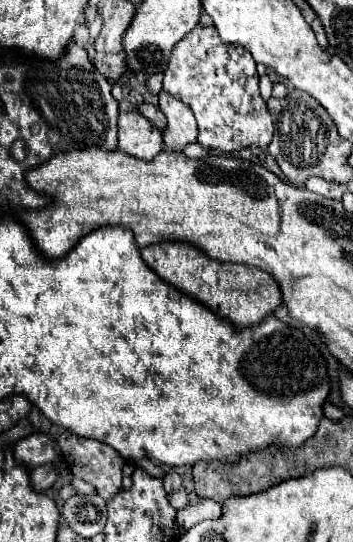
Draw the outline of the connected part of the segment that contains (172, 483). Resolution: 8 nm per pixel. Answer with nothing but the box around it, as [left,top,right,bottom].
[163,471,181,493]

